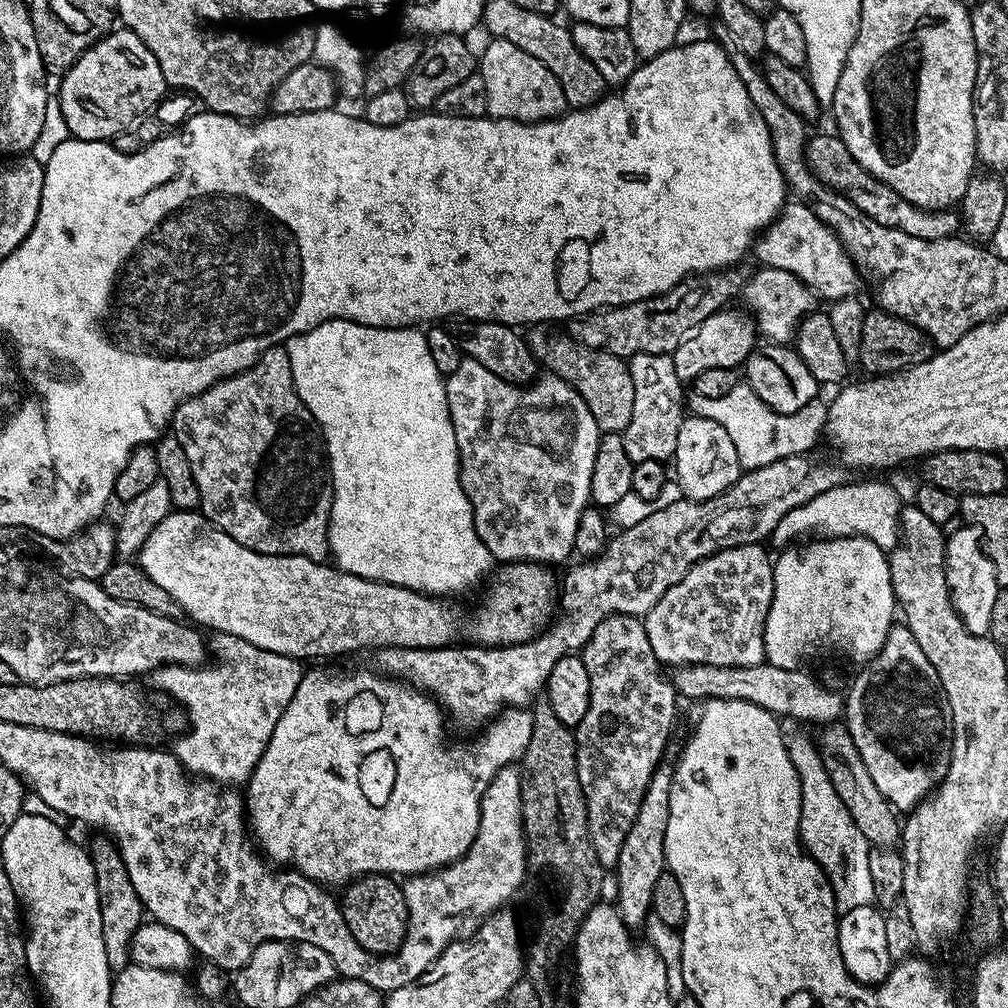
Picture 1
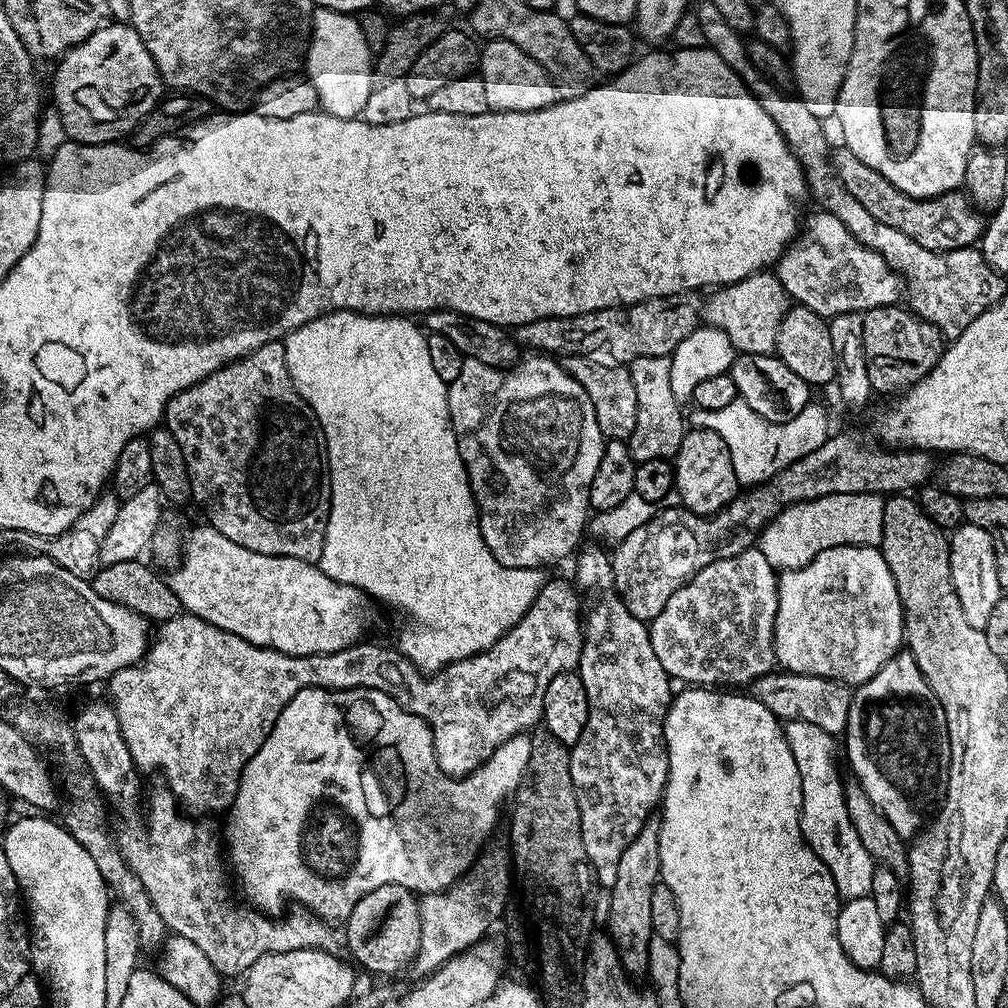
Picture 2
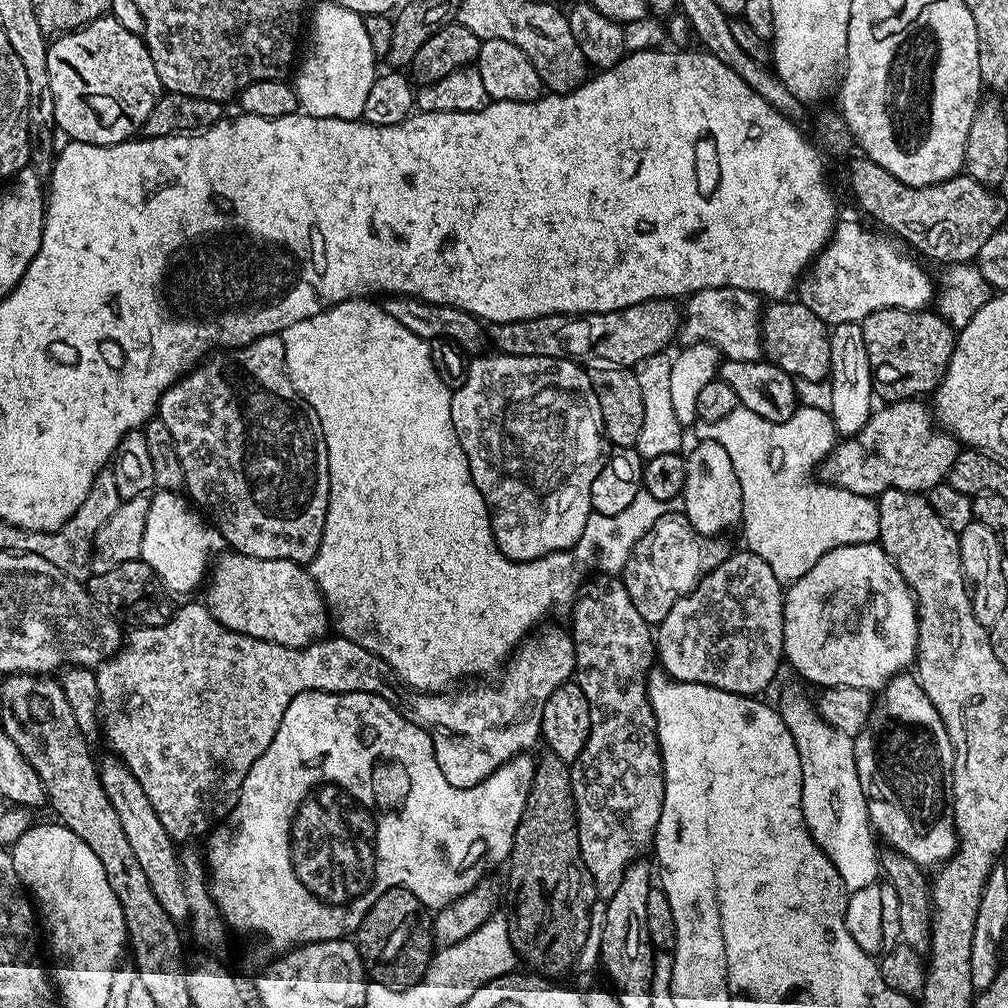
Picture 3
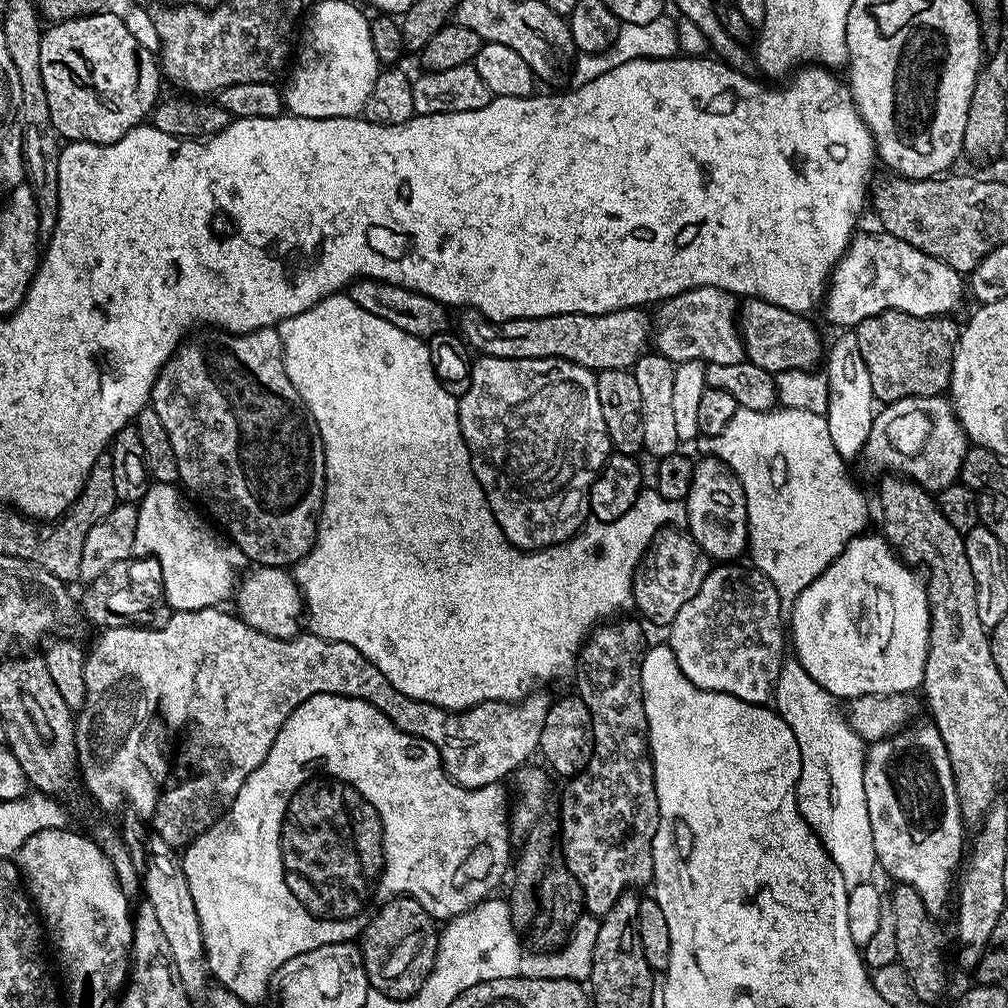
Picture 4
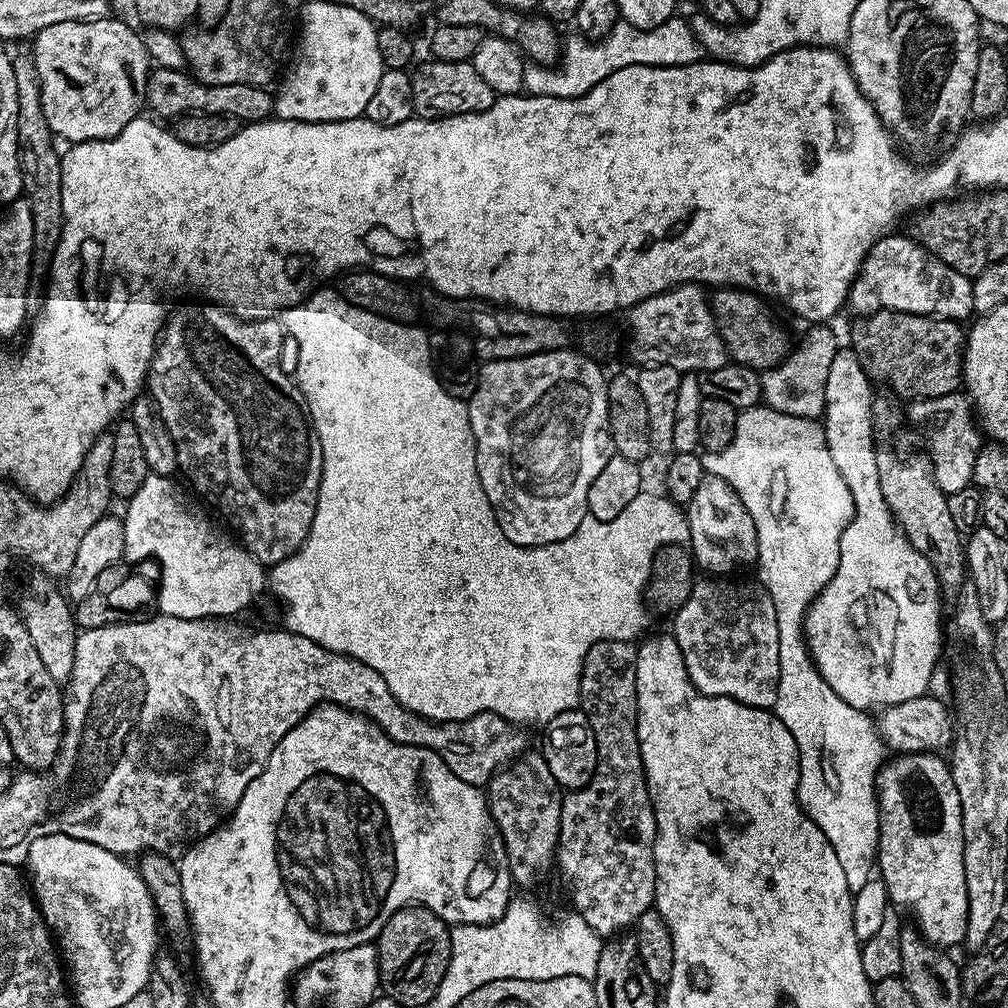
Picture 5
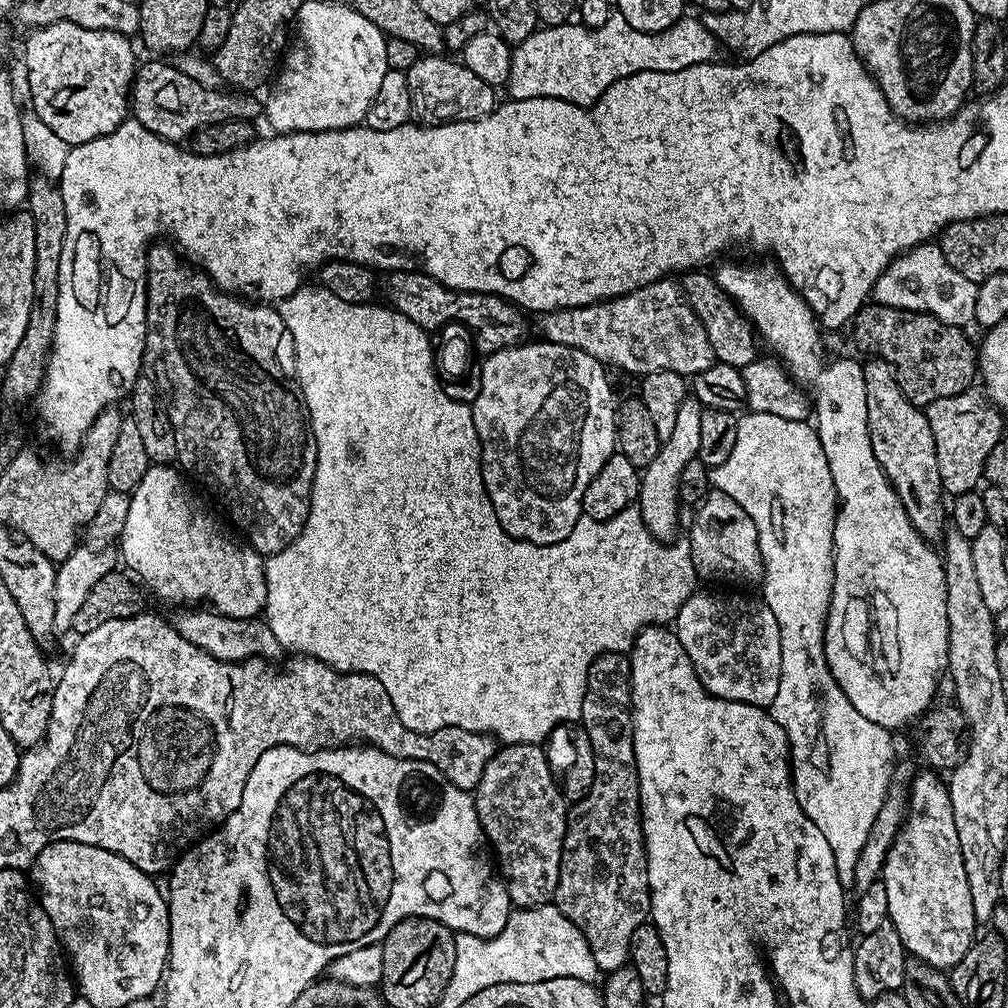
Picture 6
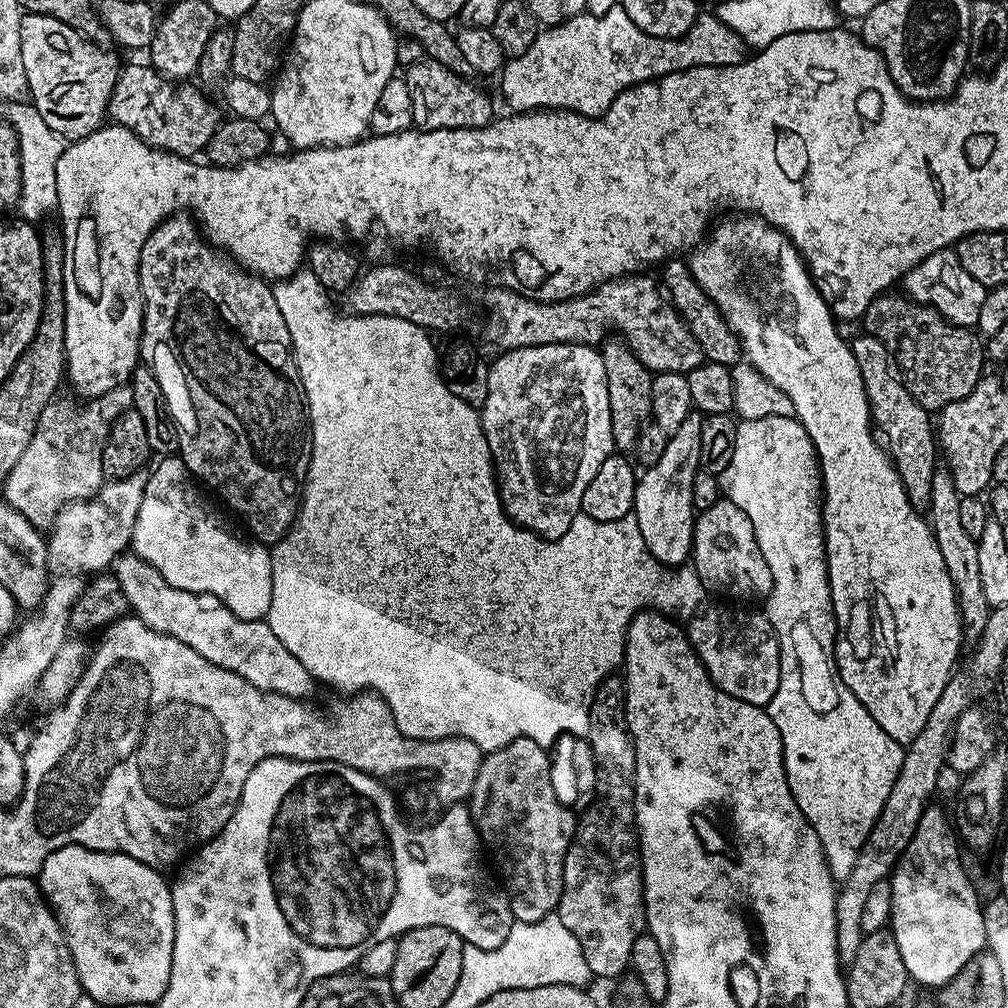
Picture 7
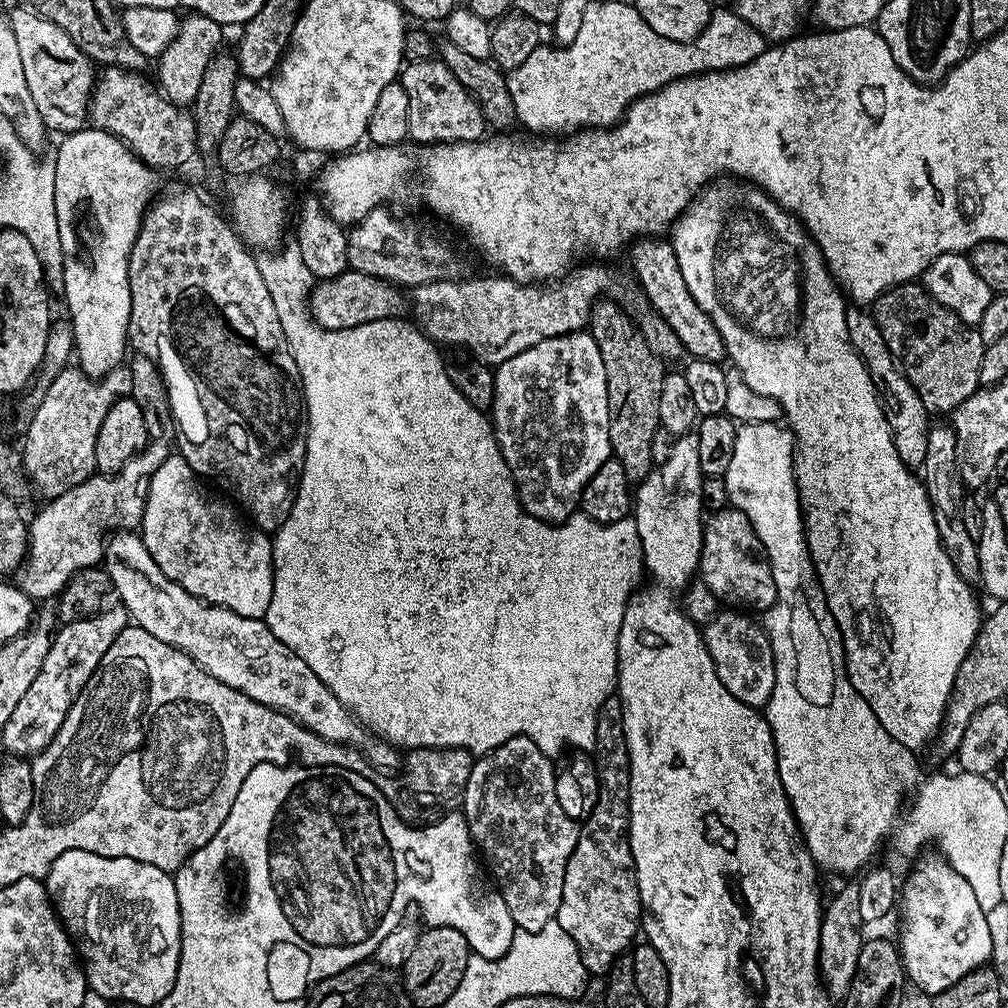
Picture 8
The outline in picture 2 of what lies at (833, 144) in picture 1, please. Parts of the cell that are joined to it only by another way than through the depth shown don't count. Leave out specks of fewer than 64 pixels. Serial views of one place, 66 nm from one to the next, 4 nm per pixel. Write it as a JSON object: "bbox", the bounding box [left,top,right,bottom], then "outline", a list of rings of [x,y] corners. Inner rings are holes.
{"bbox":[830,146,986,252],"outline":[[[843,146],[837,147],[830,156],[836,177],[862,202],[863,208],[878,222],[886,222],[886,226],[894,226],[894,230],[902,230],[906,238],[914,238],[918,246],[926,246],[926,250],[949,252],[959,248],[971,248],[983,236],[986,220],[963,191],[947,192],[941,196],[931,196],[929,200],[919,200],[891,184],[878,170],[866,166],[858,154]]]}

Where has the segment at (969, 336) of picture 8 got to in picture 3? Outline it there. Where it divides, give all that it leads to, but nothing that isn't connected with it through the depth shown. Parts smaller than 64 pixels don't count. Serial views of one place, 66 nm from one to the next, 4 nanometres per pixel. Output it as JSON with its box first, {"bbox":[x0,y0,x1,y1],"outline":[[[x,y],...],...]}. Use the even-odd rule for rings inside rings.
{"bbox":[861,308,957,401],"outline":[[[887,308],[874,310],[861,323],[866,354],[872,371],[872,391],[881,401],[924,398],[935,393],[946,374],[957,333],[935,310]]]}

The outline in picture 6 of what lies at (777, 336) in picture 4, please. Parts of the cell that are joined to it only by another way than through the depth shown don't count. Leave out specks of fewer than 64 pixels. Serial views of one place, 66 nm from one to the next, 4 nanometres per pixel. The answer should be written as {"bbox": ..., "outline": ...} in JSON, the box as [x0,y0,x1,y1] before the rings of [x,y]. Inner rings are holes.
{"bbox":[682,270,757,370],"outline":[[[693,270],[683,273],[682,287],[688,305],[698,314],[702,326],[706,330],[706,338],[710,338],[710,346],[714,350],[716,360],[726,366],[741,370],[748,363],[757,359],[756,340],[752,321],[740,311],[739,306],[716,285],[715,275],[704,270]]]}

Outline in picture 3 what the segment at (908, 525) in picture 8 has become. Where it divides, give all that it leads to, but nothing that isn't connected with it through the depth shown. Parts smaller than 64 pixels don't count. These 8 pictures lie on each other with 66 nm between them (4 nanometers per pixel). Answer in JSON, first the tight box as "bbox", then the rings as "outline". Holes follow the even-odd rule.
{"bbox":[784,321,918,690],"outline":[[[856,321],[833,325],[831,340],[831,370],[829,380],[832,386],[832,408],[830,415],[836,422],[836,431],[841,437],[854,436],[874,411],[872,391],[872,371],[869,355],[866,354],[865,339],[862,337],[861,323]],[[879,543],[870,544],[847,544],[841,548],[830,550],[818,562],[814,562],[814,567],[802,578],[791,581],[787,585],[784,594],[784,660],[801,676],[801,681],[809,680],[812,684],[820,684],[821,689],[833,688],[834,686],[858,686],[869,690],[883,689],[884,685],[894,676],[899,676],[905,670],[913,667],[916,659],[916,642],[918,640],[918,620],[916,619],[916,600],[912,597],[912,592],[908,584],[902,578],[902,574],[894,566],[892,559],[884,553],[884,549]]]}

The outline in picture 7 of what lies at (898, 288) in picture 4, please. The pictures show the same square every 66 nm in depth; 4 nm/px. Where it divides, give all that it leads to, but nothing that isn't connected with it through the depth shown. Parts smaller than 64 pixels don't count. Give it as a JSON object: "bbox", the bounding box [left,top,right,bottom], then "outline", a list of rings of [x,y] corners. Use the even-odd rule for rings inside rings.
{"bbox":[903,248,989,330],"outline":[[[944,248],[940,252],[930,254],[922,262],[918,262],[904,275],[903,284],[903,295],[907,296],[909,300],[927,304],[938,314],[945,316],[951,324],[957,324],[959,328],[969,330],[976,328],[978,314],[982,311],[982,302],[989,291],[982,282],[978,282],[978,278],[970,278],[966,266],[962,266],[962,262],[958,262],[952,248]]]}

